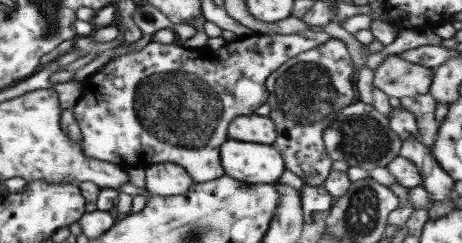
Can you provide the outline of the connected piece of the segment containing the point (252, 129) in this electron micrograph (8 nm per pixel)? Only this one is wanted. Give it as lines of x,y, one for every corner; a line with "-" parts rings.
252,114
236,117
228,127
228,137
230,139
242,139
242,141
252,141
252,143
274,143
277,131
274,131
275,124
269,117
261,117

